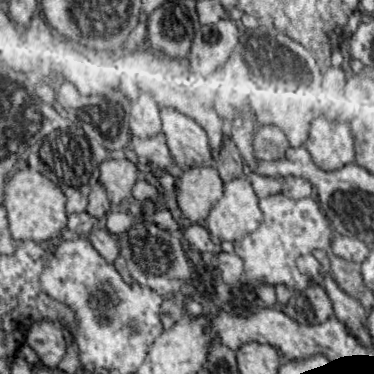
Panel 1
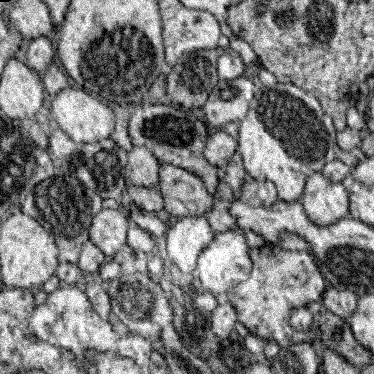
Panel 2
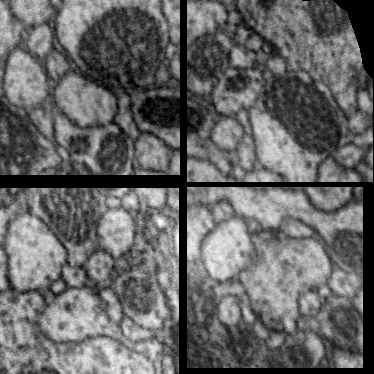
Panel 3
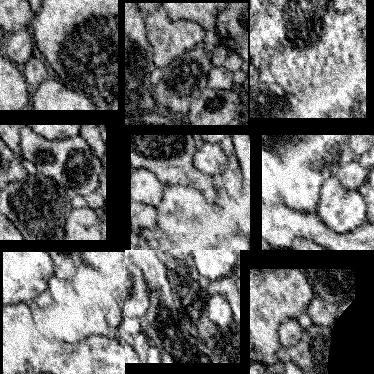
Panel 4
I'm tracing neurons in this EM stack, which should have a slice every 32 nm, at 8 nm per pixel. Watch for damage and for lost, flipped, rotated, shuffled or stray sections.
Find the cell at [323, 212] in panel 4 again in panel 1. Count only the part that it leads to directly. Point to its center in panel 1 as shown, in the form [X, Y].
[331, 146]

